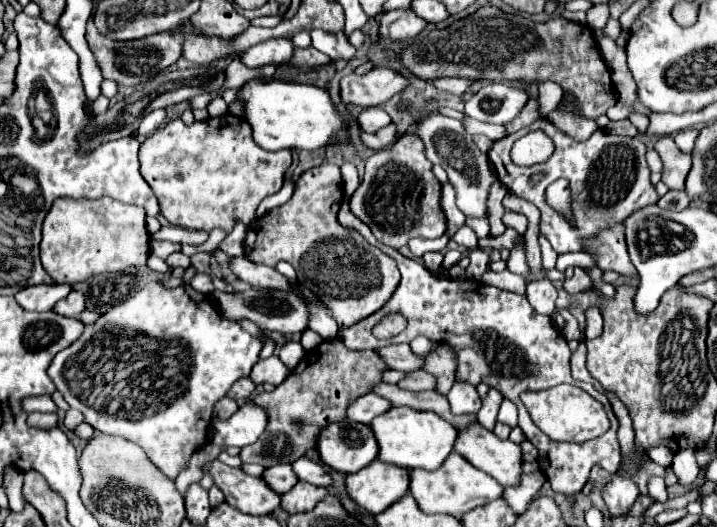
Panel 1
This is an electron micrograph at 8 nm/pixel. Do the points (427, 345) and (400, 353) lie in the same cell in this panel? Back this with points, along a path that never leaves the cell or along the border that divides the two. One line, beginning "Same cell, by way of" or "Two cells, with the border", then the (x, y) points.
Two cells, with the border (409, 343), (409, 345), (412, 348), (412, 351), (415, 354), (418, 354), (419, 356), (429, 354)

